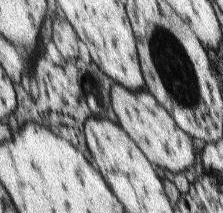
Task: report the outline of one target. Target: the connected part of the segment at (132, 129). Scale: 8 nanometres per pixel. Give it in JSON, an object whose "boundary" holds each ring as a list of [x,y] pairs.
{"boundary":[[[113,82],[110,97],[120,127],[139,145],[144,156],[159,172],[162,169],[168,169],[176,174],[188,169],[194,163],[193,138],[175,123],[171,113],[167,111],[163,104],[159,103],[159,100],[151,92],[146,89],[133,92],[127,87]]]}

